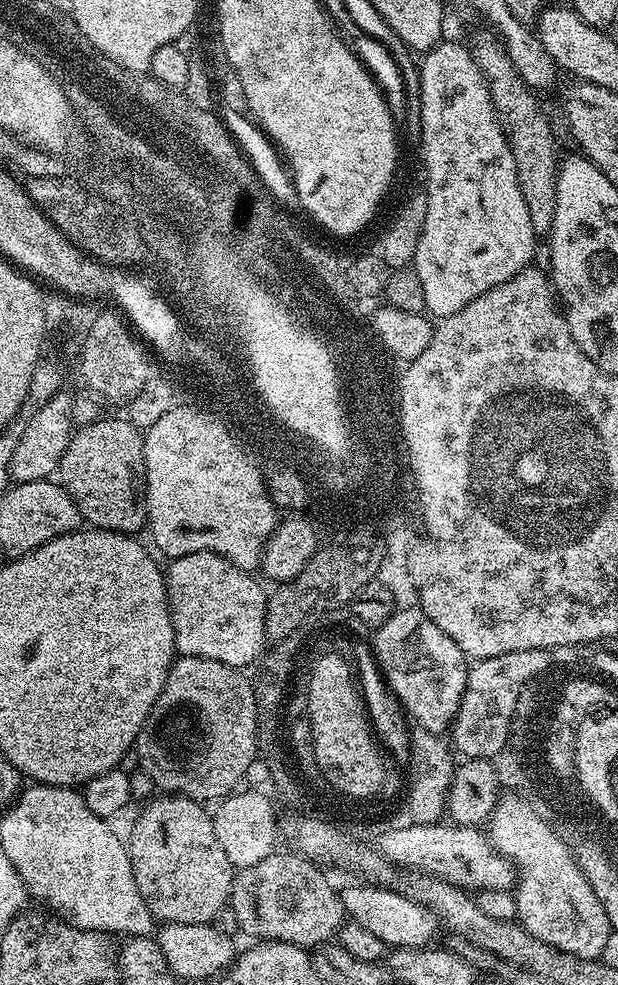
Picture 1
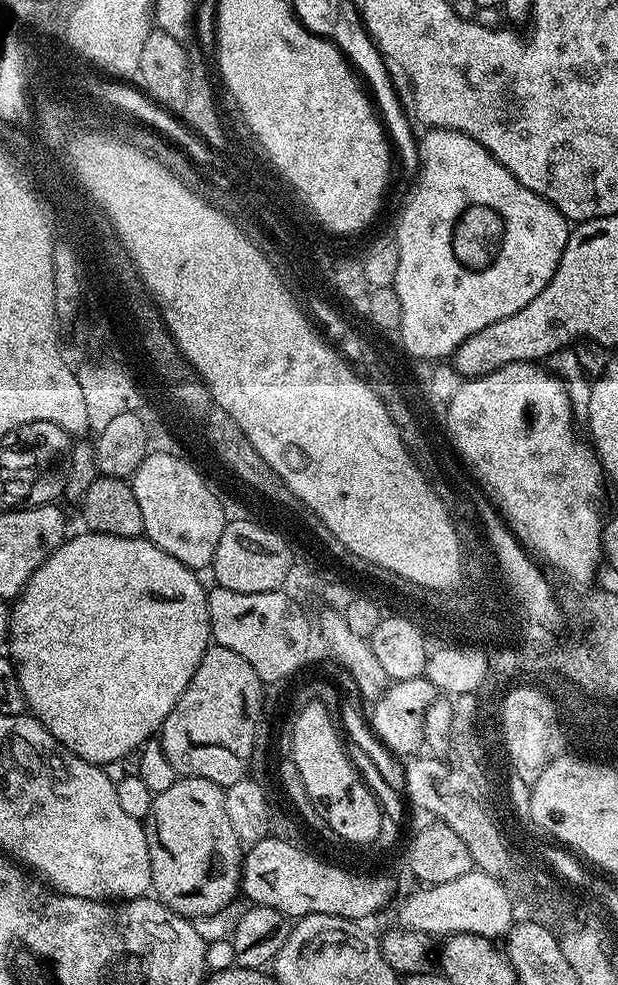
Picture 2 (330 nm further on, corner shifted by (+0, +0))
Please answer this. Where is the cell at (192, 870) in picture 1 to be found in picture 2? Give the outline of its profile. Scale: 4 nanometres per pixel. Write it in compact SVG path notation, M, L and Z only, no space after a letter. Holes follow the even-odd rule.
M182 776L168 790L153 795L152 809L143 821L150 850L151 891L155 899L180 916L212 916L220 912L242 888L242 843L230 826L224 801L225 789L206 778Z

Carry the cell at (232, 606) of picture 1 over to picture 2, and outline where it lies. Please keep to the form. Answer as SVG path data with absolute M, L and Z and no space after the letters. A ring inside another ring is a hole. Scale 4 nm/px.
M219 586L213 589L208 592L208 627L215 643L246 658L255 671L259 670L261 676L268 679L291 672L300 663L307 644L307 629L304 616L286 594L242 594Z

